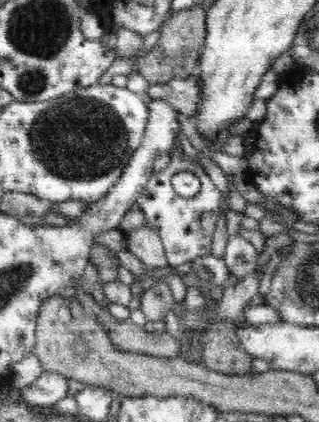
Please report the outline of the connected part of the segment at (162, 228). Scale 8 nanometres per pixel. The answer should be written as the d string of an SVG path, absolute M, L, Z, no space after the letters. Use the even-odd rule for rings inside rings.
M172 158L165 169L155 171L148 179L137 203L144 213L147 225L157 231L158 236L162 239L166 259L170 266L178 266L178 264L184 264L199 256L210 255L214 228L220 215L221 197L220 190L212 183L204 168L181 158ZM182 170L192 172L201 182L201 189L192 198L178 195L170 183L172 176Z

